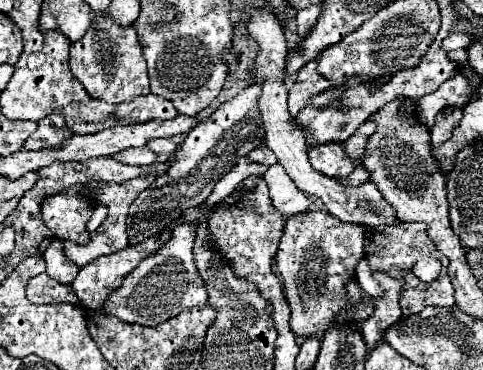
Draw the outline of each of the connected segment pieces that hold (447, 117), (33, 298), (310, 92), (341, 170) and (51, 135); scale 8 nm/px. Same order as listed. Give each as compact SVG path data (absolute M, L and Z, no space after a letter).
M449 107L437 114L435 127L431 129L431 143L433 145L441 145L443 141L447 141L451 137L455 123L460 121L462 117L462 110L463 107Z
M41 273L41 275L37 275L37 277L33 277L29 281L29 285L27 285L27 299L31 303L37 303L37 305L71 303L71 305L79 307L79 301L77 301L77 295L73 293L73 289L69 285L57 283L47 273Z
M311 61L307 63L299 75L297 75L297 81L293 83L293 87L289 89L289 113L293 117L297 117L297 113L307 107L307 101L323 91L327 91L331 87L331 83L321 77L317 73L317 61Z
M325 143L317 149L309 149L309 161L327 177L345 179L353 171L353 161L349 161L341 143Z
M51 113L49 117L45 117L45 119L39 121L39 127L37 127L37 131L27 139L25 149L39 151L39 149L45 149L45 147L55 147L55 145L61 145L61 141L65 141L65 139L69 139L69 137L71 137L71 131L69 131L69 127L65 125L63 115Z

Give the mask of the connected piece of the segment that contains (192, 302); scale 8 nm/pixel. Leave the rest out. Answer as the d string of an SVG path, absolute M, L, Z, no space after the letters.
M179 219L179 223L173 225L173 237L155 255L143 259L129 277L125 277L123 285L105 301L103 313L115 315L125 323L155 327L157 323L175 317L187 307L205 305L209 295L193 261L193 241L195 225L187 225L187 221Z

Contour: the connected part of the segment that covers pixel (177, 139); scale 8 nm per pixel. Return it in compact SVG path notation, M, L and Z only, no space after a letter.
M175 135L175 137L167 137L167 139L153 139L147 143L147 147L153 149L153 153L159 157L159 161L169 161L183 141L185 141L185 135Z

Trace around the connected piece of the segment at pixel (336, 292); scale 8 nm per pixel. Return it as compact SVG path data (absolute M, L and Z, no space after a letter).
M305 211L287 217L275 263L283 277L285 297L291 307L291 329L297 339L321 339L335 325L339 313L345 313L349 329L359 329L359 323L373 315L373 301L367 293L363 293L359 303L345 299L345 281L355 277L355 267L363 259L363 241L365 231L361 225L337 221L325 211Z

